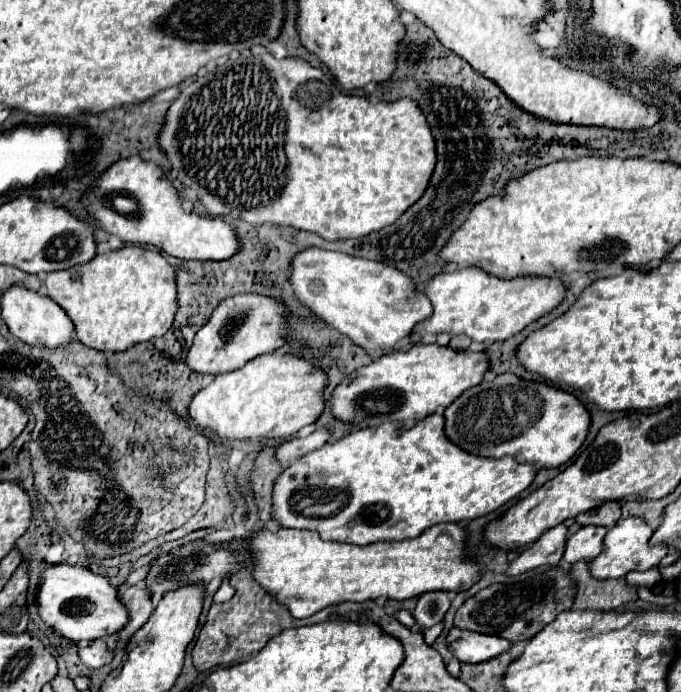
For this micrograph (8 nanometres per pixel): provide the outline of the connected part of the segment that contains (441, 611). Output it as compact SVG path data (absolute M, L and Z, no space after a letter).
M426 592L424 596L418 598L416 610L412 614L418 622L418 628L426 630L426 628L442 622L448 608L450 608L450 598L446 592Z

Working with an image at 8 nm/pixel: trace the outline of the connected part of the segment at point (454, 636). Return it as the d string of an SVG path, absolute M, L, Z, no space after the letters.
M452 628L446 636L446 642L460 662L470 662L470 664L492 660L510 650L510 642L504 638L468 632L460 628Z

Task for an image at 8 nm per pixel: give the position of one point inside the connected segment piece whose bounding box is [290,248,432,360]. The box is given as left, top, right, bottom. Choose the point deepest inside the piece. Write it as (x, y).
(376, 306)

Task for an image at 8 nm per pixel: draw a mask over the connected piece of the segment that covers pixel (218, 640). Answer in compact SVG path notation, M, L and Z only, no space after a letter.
M236 572L230 584L236 590L234 596L228 602L212 604L208 612L208 622L202 628L192 650L194 666L198 672L246 660L248 656L252 656L252 652L260 652L266 642L280 634L284 628L298 626L298 620L290 616L288 608L284 608L284 604L276 604L276 600L272 600L272 596L268 596L264 588L260 588L260 584L256 584L252 576L248 576L248 572Z

